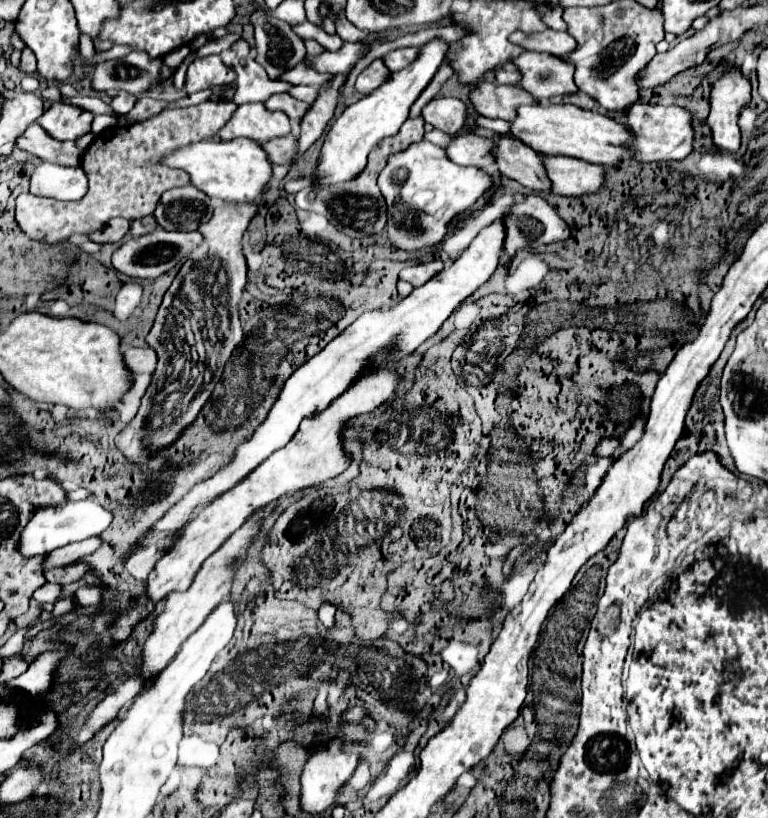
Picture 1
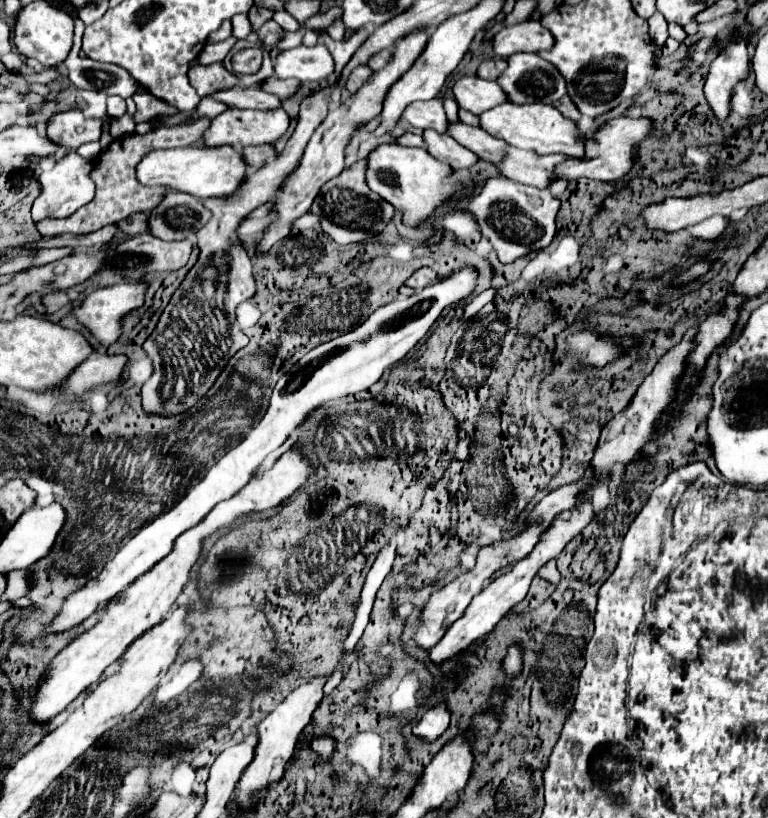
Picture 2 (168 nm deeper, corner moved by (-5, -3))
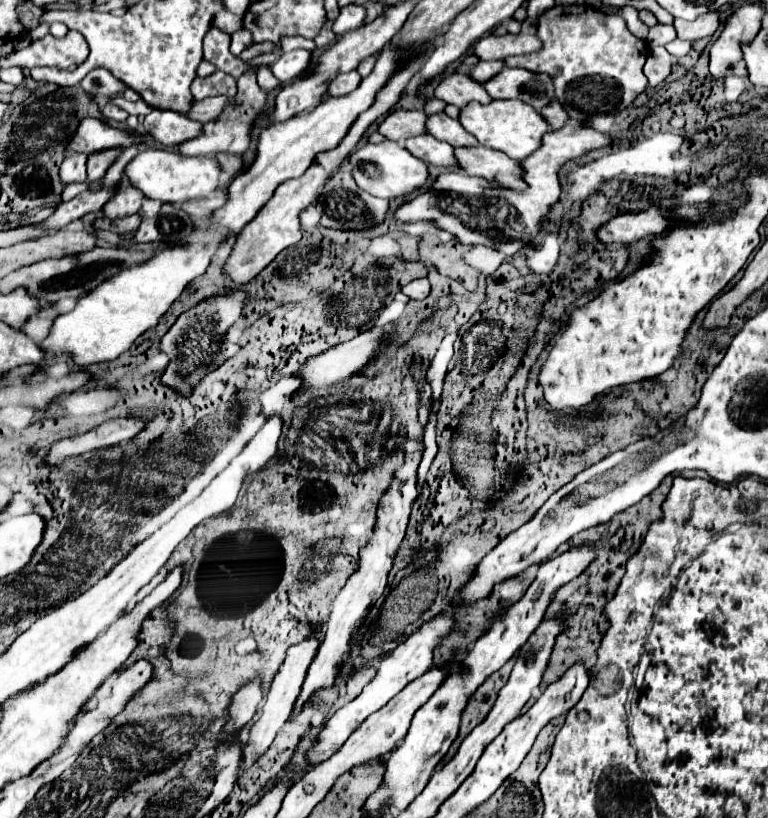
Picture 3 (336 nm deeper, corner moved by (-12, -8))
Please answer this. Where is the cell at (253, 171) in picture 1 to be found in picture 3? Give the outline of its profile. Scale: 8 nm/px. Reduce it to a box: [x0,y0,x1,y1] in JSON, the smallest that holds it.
[123,148,221,206]

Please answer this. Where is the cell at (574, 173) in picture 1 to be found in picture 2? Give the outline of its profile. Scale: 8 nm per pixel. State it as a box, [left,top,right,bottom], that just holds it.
[498,147,574,189]

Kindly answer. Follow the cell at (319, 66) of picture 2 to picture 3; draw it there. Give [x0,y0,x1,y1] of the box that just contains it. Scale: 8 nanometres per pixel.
[271,50,311,84]

